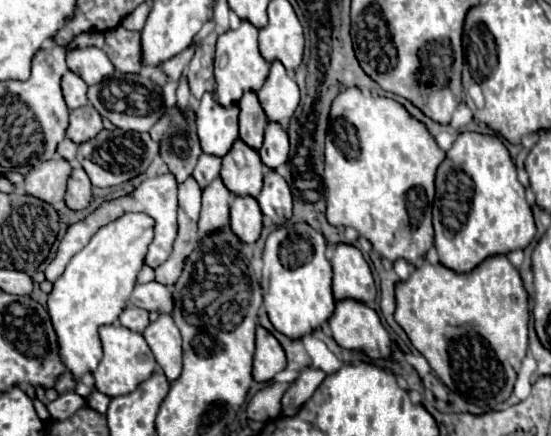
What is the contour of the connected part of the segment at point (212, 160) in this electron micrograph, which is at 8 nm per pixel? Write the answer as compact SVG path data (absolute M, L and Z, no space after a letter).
M202 153L202 157L198 159L198 165L196 165L194 173L192 173L192 177L200 185L200 189L208 187L220 175L220 165L222 165L220 157L210 157L210 155Z

